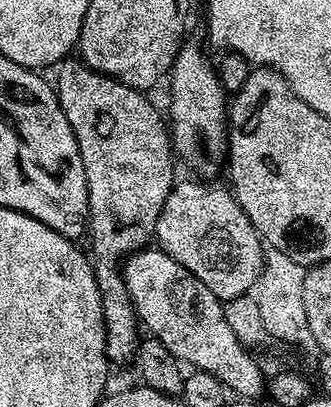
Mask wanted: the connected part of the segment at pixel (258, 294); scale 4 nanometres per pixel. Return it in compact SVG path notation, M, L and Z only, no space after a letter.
M268 248L264 254L263 272L260 278L248 291L260 310L261 323L272 340L279 340L301 349L314 350L315 338L309 331L308 317L304 303L304 277L306 268L293 261L280 250Z

